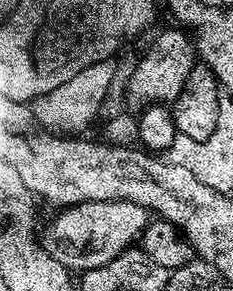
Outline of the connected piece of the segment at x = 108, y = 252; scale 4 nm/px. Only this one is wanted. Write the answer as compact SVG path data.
M92 201L91 203L77 203L75 207L63 207L57 212L58 216L51 221L46 227L46 232L41 232L40 242L46 248L46 252L52 257L56 257L56 261L60 261L60 265L67 267L72 273L85 273L96 269L100 265L108 265L108 261L112 261L116 257L120 257L120 253L131 250L141 240L142 231L148 224L148 213L144 208L130 201Z

